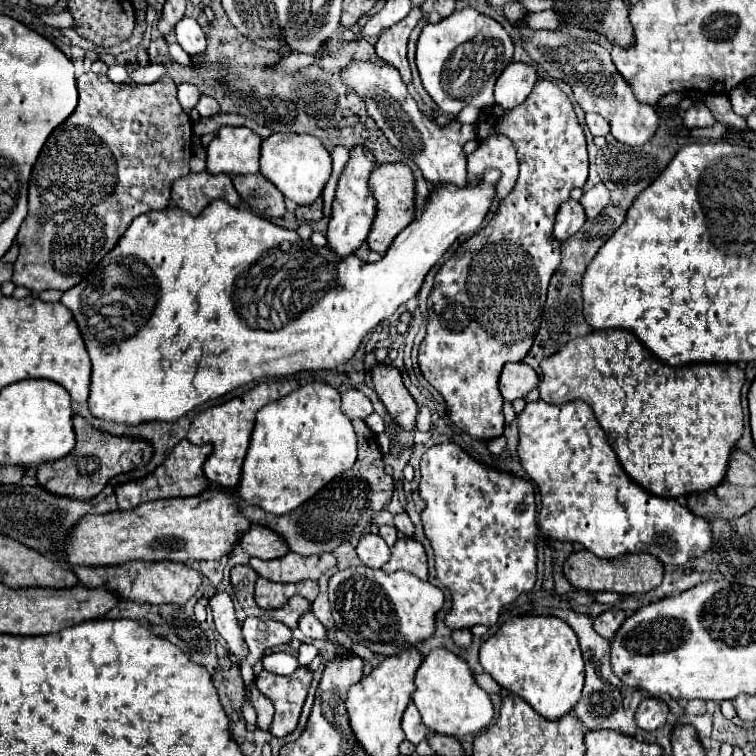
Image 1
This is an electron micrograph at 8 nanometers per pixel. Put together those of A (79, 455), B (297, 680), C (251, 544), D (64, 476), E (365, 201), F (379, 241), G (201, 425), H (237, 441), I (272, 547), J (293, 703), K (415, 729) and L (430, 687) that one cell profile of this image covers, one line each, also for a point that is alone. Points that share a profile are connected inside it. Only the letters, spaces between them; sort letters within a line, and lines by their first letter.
A D
B J
C I
E
F
G H
K
L

